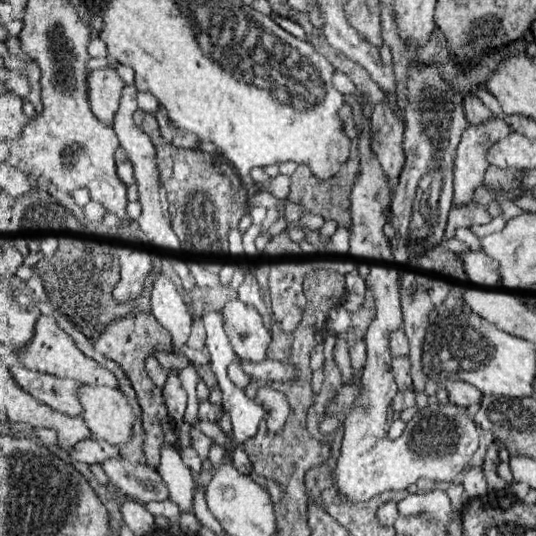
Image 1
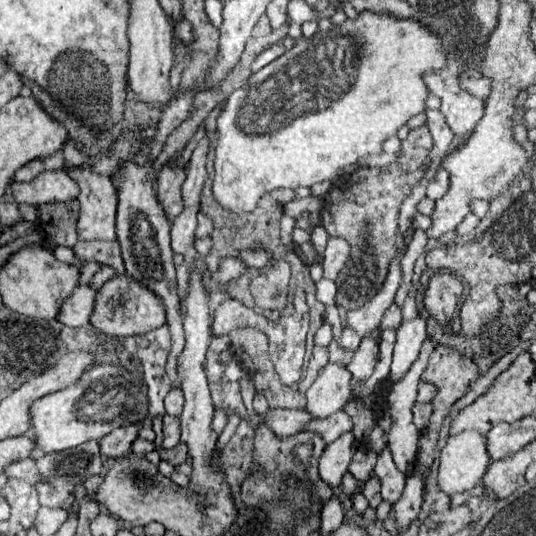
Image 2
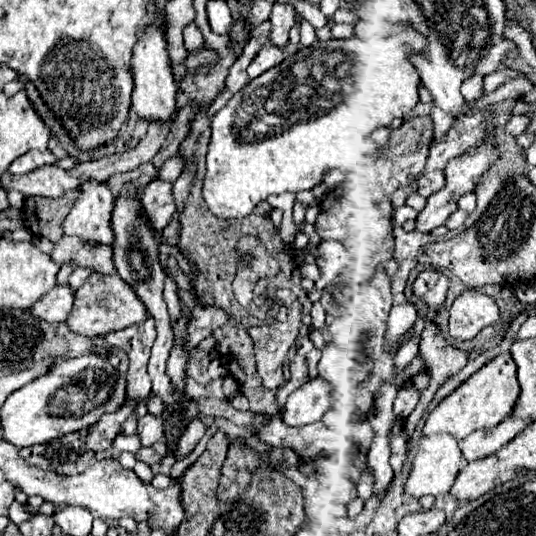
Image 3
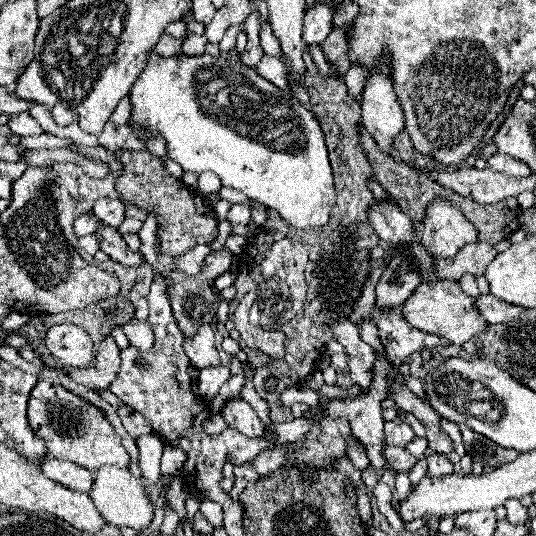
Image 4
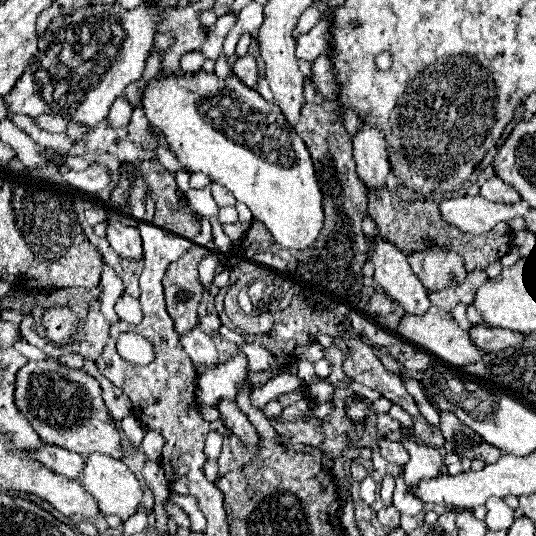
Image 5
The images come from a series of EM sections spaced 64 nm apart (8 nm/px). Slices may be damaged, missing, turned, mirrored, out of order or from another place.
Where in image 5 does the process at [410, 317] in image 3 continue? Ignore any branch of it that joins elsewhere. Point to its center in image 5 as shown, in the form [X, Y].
[126, 307]

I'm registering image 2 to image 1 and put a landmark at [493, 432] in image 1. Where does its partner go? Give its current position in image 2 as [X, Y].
[84, 483]

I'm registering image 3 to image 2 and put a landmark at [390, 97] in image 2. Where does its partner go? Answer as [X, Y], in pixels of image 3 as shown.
[388, 90]

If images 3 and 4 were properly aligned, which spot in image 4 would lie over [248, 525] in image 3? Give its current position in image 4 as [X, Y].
[297, 531]

